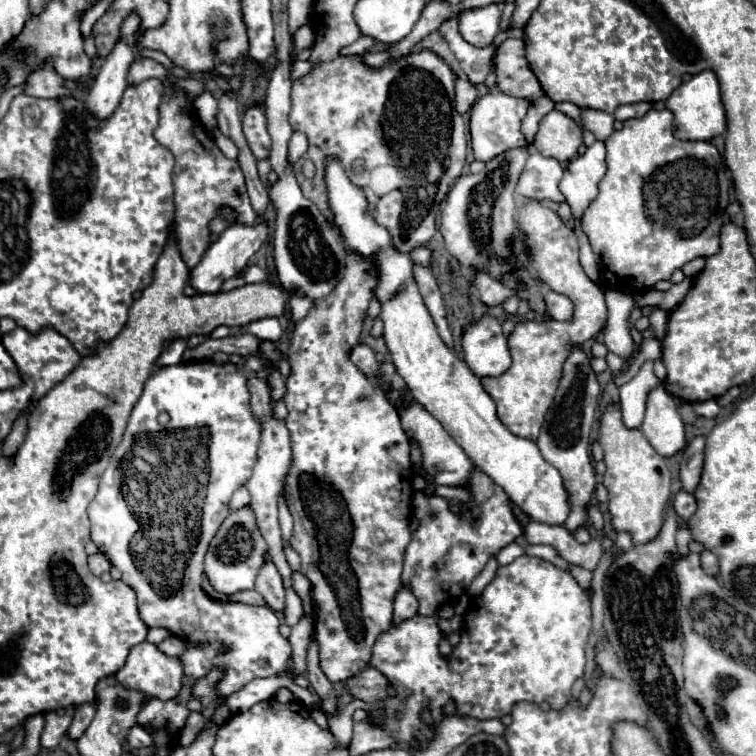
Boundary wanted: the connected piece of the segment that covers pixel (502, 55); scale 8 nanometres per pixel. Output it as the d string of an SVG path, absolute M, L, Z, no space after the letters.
M506 39L496 51L496 75L498 75L498 89L506 95L522 97L522 99L536 99L544 91L528 67L524 41L522 39Z

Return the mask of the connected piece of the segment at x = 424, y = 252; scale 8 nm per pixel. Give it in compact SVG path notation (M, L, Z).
M422 245L422 247L416 247L416 249L412 249L410 257L412 257L414 265L430 267L430 263L432 263L432 251L430 251L428 247L424 247L424 245Z

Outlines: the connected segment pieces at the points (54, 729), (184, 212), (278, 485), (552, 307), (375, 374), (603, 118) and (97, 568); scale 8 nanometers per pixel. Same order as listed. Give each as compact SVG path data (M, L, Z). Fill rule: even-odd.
M70 706L65 710L64 717L56 715L54 711L52 713L46 713L44 719L46 719L46 727L42 731L42 737L40 737L40 745L46 747L46 749L52 749L60 743L60 737L66 733L66 729L70 727L72 718L74 716L76 708Z
M142 57L132 65L132 73L128 75L128 83L136 85L144 79L158 77L164 81L164 99L160 103L160 125L156 129L156 139L168 147L176 159L174 165L174 205L175 205L175 231L178 235L178 245L182 259L188 267L196 267L200 257L206 253L208 247L208 223L216 215L220 205L232 205L238 211L238 223L256 223L256 213L246 197L244 175L240 171L238 161L228 159L216 147L212 135L204 129L204 125L196 119L190 111L190 101L172 89L166 79L168 71L154 59Z
M250 379L248 383L248 389L250 389L250 395L252 395L252 411L258 419L262 419L262 441L260 441L260 447L258 447L258 463L254 467L254 473L252 477L248 479L248 491L252 495L252 509L256 513L256 521L258 521L258 527L262 531L262 537L266 539L268 547L270 547L270 557L284 581L284 589L286 589L286 625L294 627L300 617L302 617L302 599L298 597L298 593L294 591L292 587L292 569L290 565L286 563L286 557L284 557L284 549L282 549L282 541L280 541L280 525L278 525L278 495L284 491L284 477L288 473L288 467L292 463L292 449L290 449L290 433L284 425L284 421L278 421L274 419L272 415L272 399L268 395L268 385L266 381L262 379Z
M548 291L544 295L544 303L546 303L546 311L552 319L556 319L556 321L570 321L572 319L572 301L568 297L564 297L562 293Z
M356 345L352 349L350 361L368 377L368 379L378 379L380 377L380 363L374 355L374 351L368 345Z
M582 109L582 125L584 129L592 131L598 141L606 141L614 131L614 117L604 111L594 109Z
M96 553L96 555L90 555L90 557L88 557L88 567L90 567L90 571L92 571L96 577L100 577L102 573L110 571L110 561L108 561L102 553Z

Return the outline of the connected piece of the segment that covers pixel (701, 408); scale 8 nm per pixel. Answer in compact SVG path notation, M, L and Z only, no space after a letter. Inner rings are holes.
M714 399L698 401L698 403L693 403L692 407L696 415L700 417L716 417L720 413L720 407Z

